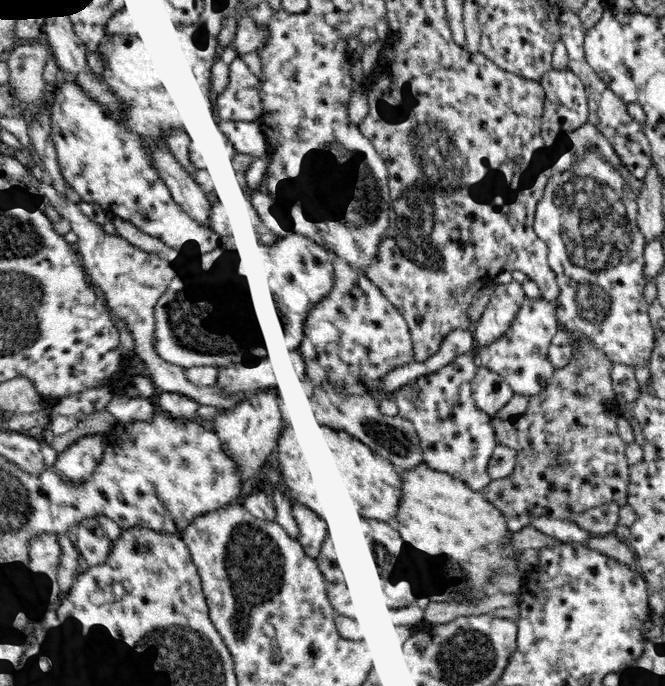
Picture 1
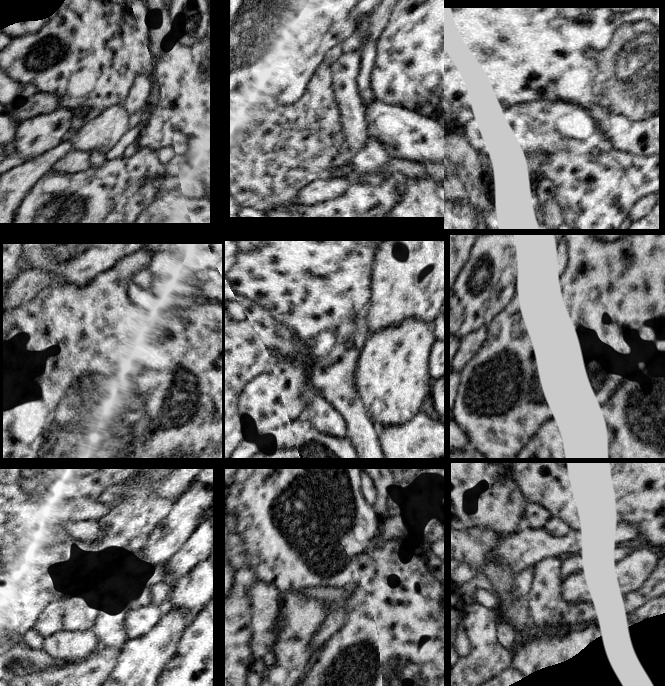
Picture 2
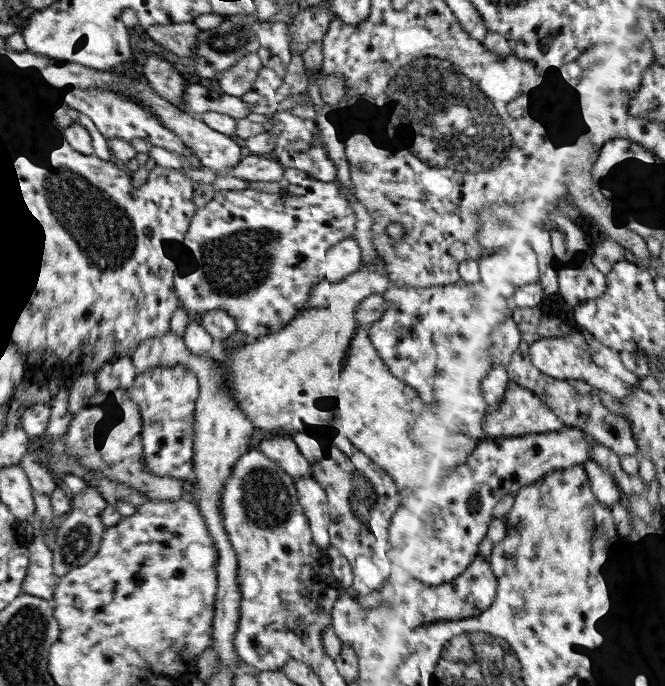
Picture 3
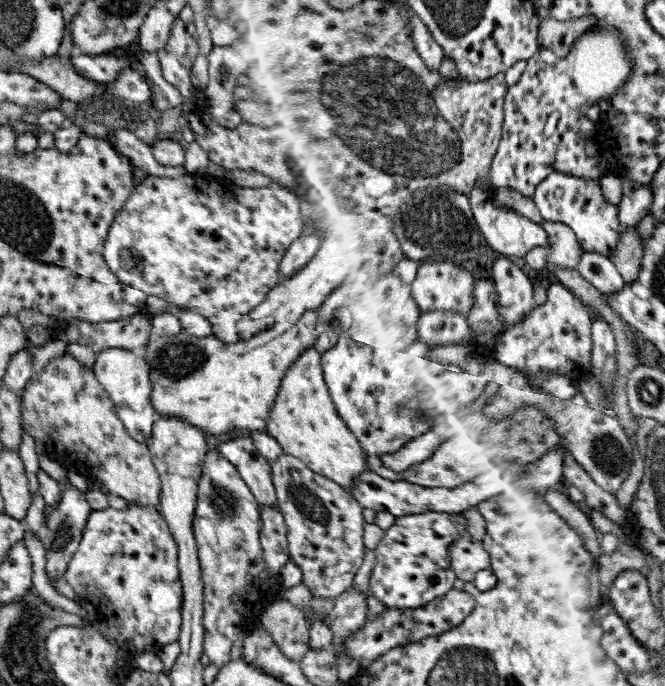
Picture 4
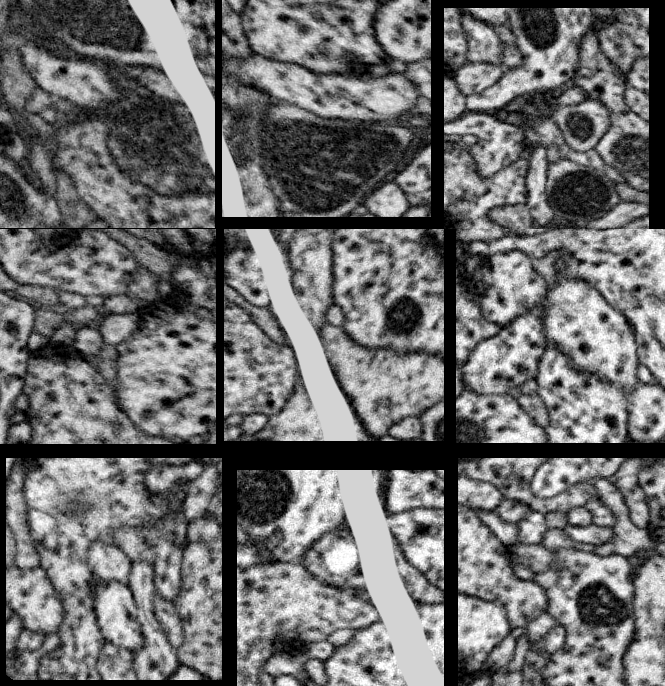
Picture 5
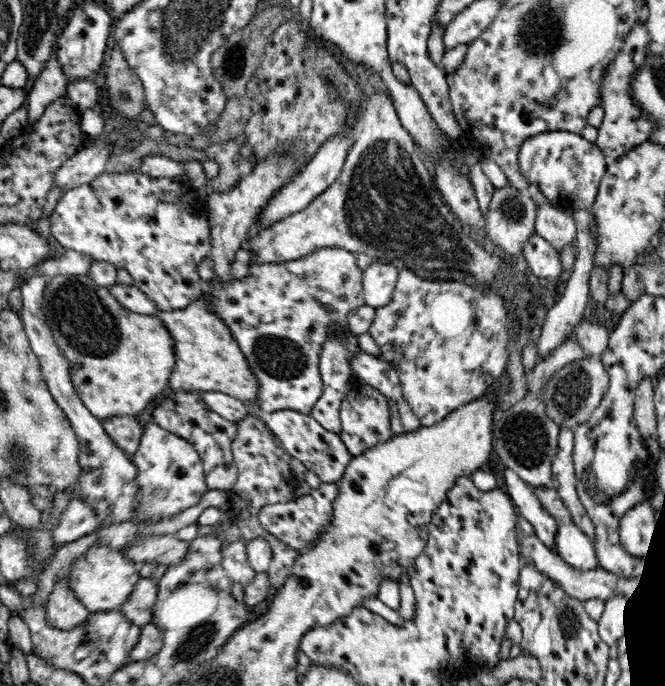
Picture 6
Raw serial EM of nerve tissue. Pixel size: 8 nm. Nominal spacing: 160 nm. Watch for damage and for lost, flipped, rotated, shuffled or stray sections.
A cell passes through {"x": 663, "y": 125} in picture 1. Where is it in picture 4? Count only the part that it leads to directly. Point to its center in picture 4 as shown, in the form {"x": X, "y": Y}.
{"x": 646, "y": 117}

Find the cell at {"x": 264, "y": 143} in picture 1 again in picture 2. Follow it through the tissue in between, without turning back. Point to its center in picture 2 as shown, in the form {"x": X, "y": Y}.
{"x": 108, "y": 628}

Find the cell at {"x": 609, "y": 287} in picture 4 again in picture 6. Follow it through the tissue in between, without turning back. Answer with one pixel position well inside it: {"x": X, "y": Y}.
{"x": 552, "y": 224}

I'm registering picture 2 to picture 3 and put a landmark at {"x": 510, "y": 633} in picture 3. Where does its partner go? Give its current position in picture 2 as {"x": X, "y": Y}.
{"x": 572, "y": 65}

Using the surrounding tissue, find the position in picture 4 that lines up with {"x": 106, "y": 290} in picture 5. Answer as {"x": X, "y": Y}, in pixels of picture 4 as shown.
{"x": 208, "y": 149}

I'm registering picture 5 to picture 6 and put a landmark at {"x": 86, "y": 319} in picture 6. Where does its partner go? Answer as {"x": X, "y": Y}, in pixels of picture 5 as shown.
{"x": 256, "y": 501}

